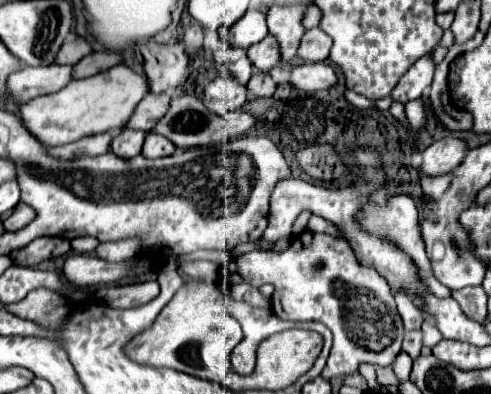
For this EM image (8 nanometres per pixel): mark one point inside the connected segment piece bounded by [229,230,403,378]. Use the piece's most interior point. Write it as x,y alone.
318,277

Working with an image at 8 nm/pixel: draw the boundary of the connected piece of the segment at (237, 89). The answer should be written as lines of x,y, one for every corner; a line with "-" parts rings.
215,78
205,86
203,104
215,114
227,114
239,110
247,102
247,88
233,78

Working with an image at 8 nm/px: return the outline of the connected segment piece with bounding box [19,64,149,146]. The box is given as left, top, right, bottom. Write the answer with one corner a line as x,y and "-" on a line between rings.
119,64
91,78
71,80
63,90
55,94
33,98
31,102
19,106
19,116
27,132
35,136
43,146
63,146
91,134
121,130
147,92
147,78
135,74
125,64

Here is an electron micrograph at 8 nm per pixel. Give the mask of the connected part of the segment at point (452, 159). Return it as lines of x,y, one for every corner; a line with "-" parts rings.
443,138
433,142
423,154
419,164
421,176
441,176
455,170
465,158
465,142
457,138

